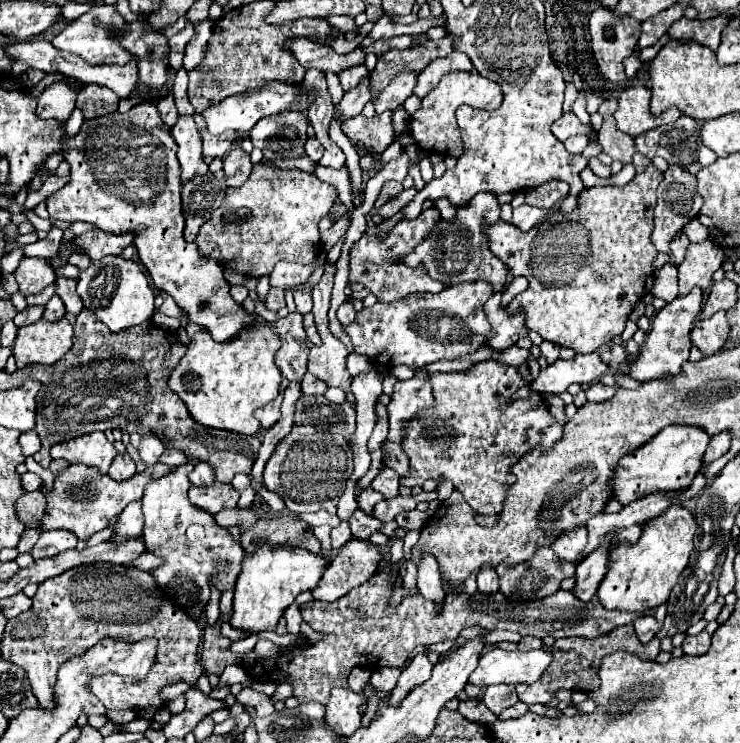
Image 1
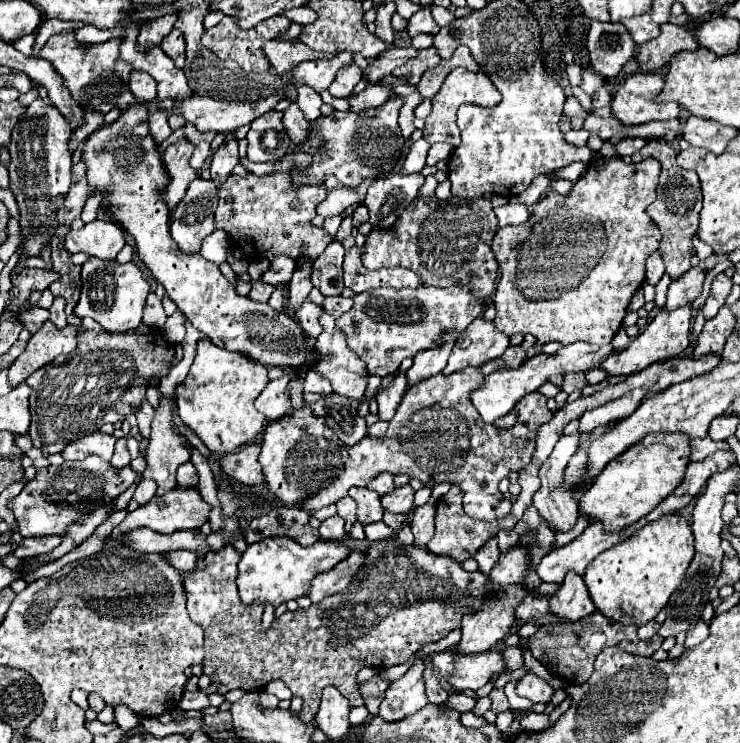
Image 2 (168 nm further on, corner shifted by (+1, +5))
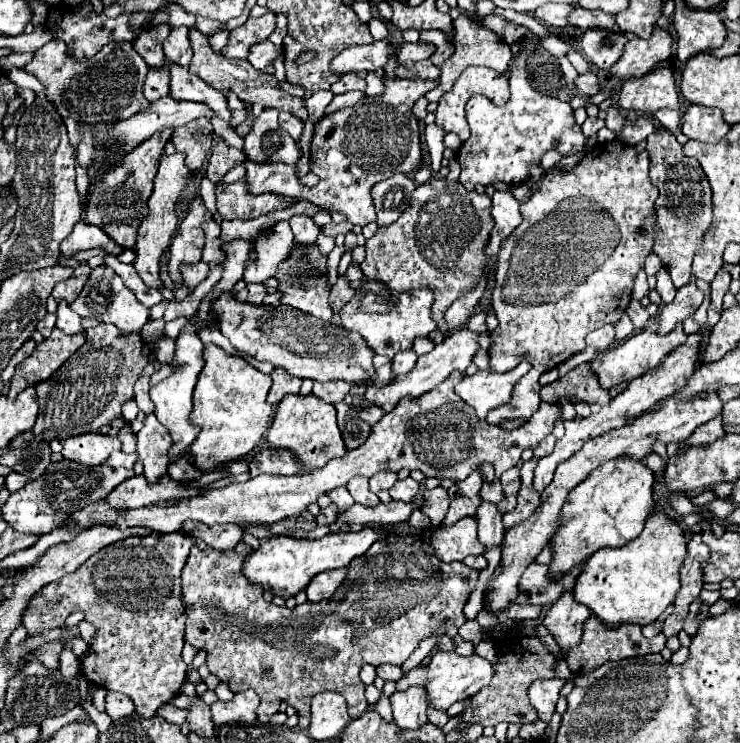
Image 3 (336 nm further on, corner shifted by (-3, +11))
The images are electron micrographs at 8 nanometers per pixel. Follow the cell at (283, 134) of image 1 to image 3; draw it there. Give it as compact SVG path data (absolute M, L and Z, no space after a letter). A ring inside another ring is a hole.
M263 110L255 122L251 132L245 136L245 152L247 160L257 164L281 162L295 166L301 158L301 152L289 134L285 134L277 124L277 110Z

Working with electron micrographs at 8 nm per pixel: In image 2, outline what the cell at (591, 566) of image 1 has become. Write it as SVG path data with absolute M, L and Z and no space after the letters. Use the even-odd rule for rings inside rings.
M567 572L561 590L553 594L551 598L551 608L553 614L557 614L563 620L581 620L595 612L595 604L587 592L587 586L583 582L583 576L575 572Z

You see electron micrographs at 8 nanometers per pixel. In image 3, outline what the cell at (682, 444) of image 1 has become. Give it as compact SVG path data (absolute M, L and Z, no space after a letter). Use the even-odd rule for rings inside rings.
M611 460L595 468L587 480L569 492L561 510L561 524L549 540L553 560L549 564L549 578L559 580L573 566L583 564L601 548L619 548L641 534L647 516L653 510L653 482L655 476L639 460Z

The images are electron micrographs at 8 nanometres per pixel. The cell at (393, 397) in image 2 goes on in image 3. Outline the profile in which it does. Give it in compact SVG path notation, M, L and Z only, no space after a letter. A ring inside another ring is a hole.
M413 350L397 352L395 358L393 358L393 374L401 376L405 372L411 372L413 366L415 366L415 362L417 362L417 354Z

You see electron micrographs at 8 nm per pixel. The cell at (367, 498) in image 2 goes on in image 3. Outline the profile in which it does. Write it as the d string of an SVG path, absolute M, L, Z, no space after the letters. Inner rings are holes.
M365 476L351 478L347 482L347 490L353 496L353 500L359 502L359 504L363 504L363 506L377 506L379 504L379 498L377 498L377 494L373 494L369 490L369 480Z

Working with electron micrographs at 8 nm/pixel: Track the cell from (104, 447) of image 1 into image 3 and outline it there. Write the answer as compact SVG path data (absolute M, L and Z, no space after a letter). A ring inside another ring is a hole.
M79 434L61 442L63 458L71 462L79 462L83 466L101 466L111 452L121 450L121 442L117 436L107 434Z

